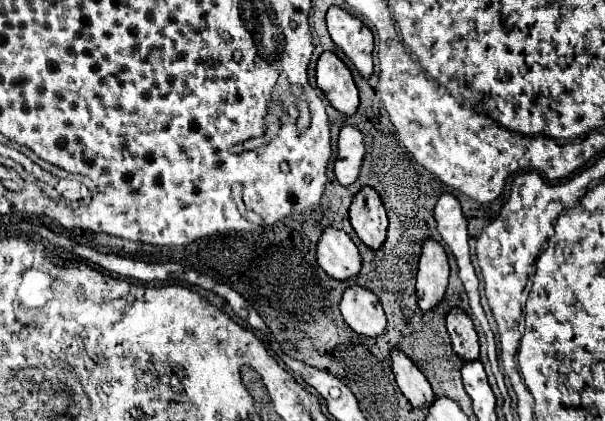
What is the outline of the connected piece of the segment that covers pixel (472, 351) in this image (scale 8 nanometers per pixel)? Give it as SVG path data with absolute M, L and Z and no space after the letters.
M452 308L450 314L446 316L446 328L452 340L452 350L462 358L462 360L478 360L478 334L474 330L472 320L462 308Z

